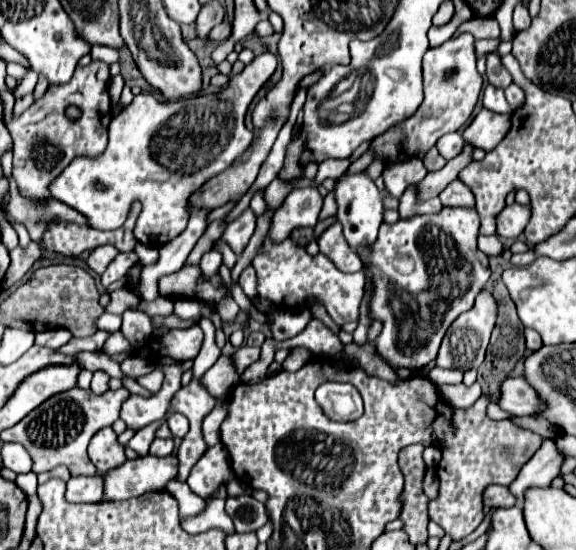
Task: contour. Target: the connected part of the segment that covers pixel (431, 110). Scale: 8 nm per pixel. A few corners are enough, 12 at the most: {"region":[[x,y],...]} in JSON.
{"region":[[473,35],[423,57],[421,107],[373,139],[385,161],[459,131],[481,93]]}

